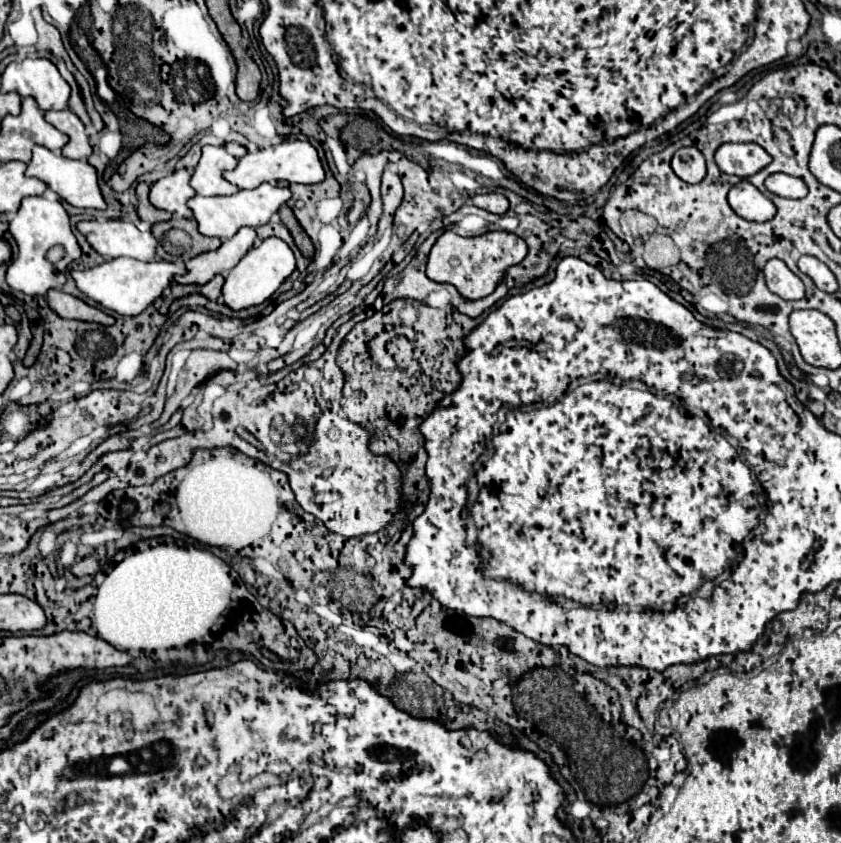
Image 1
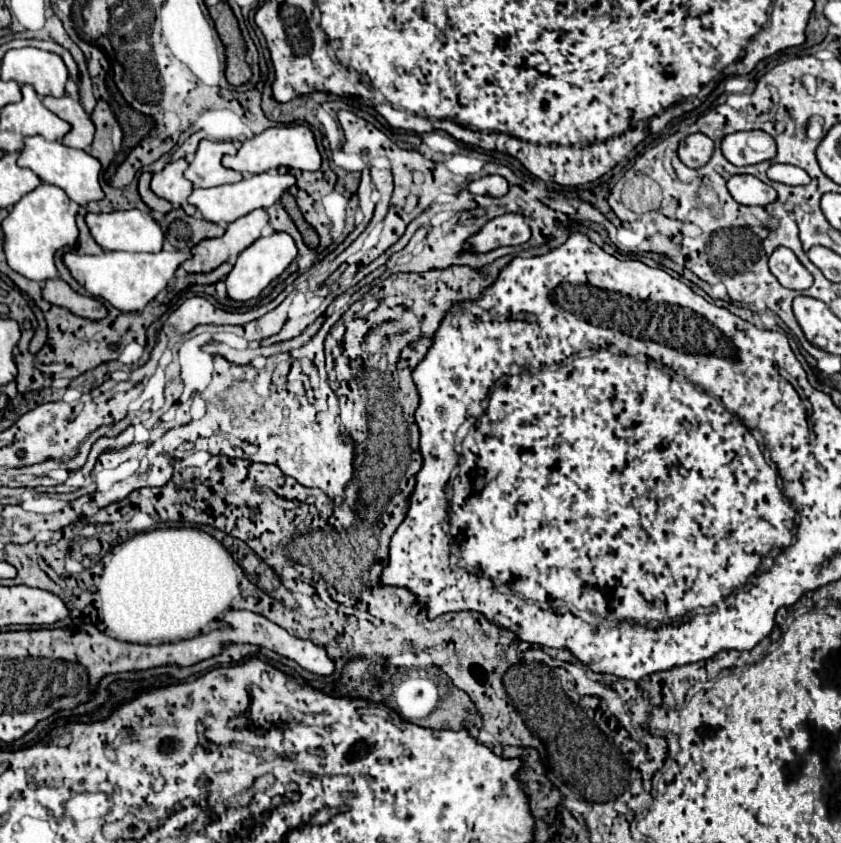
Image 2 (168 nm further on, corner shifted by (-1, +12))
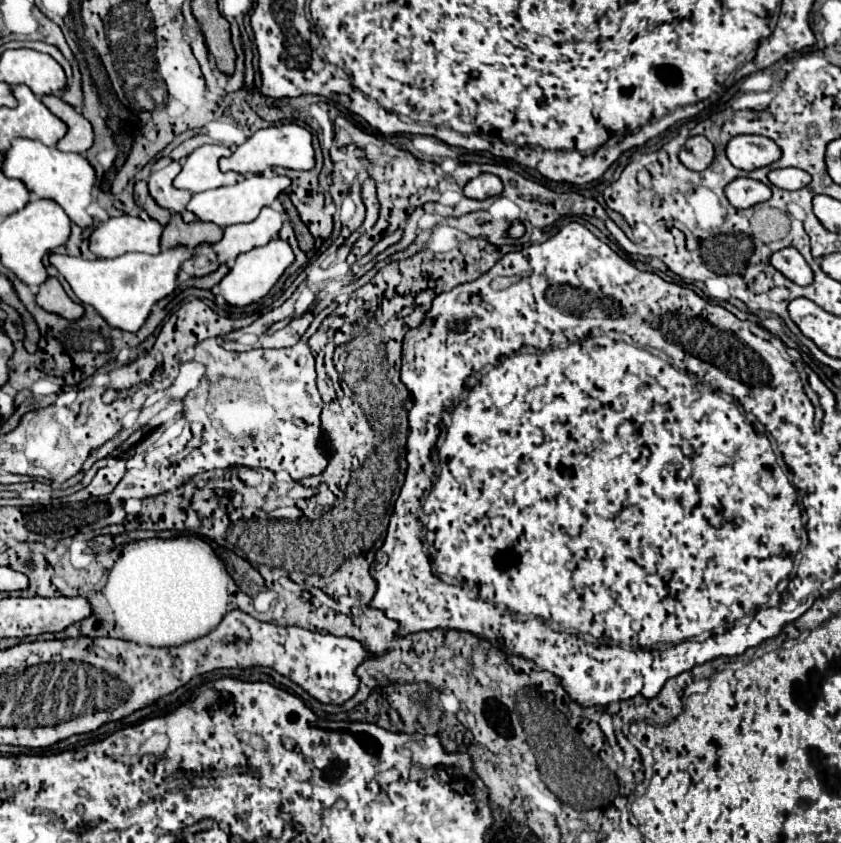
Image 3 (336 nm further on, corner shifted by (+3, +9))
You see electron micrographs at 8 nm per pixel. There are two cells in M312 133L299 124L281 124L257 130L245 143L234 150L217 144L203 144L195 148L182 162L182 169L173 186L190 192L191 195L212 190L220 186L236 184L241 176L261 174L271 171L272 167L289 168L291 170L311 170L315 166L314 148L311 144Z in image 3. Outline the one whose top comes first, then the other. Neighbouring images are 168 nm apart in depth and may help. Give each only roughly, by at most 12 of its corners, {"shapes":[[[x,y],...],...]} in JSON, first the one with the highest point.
{"shapes":[[[299,124],[257,130],[219,168],[311,170],[312,133]],[[207,143],[183,160],[173,186],[193,195],[236,184],[227,146]]]}

